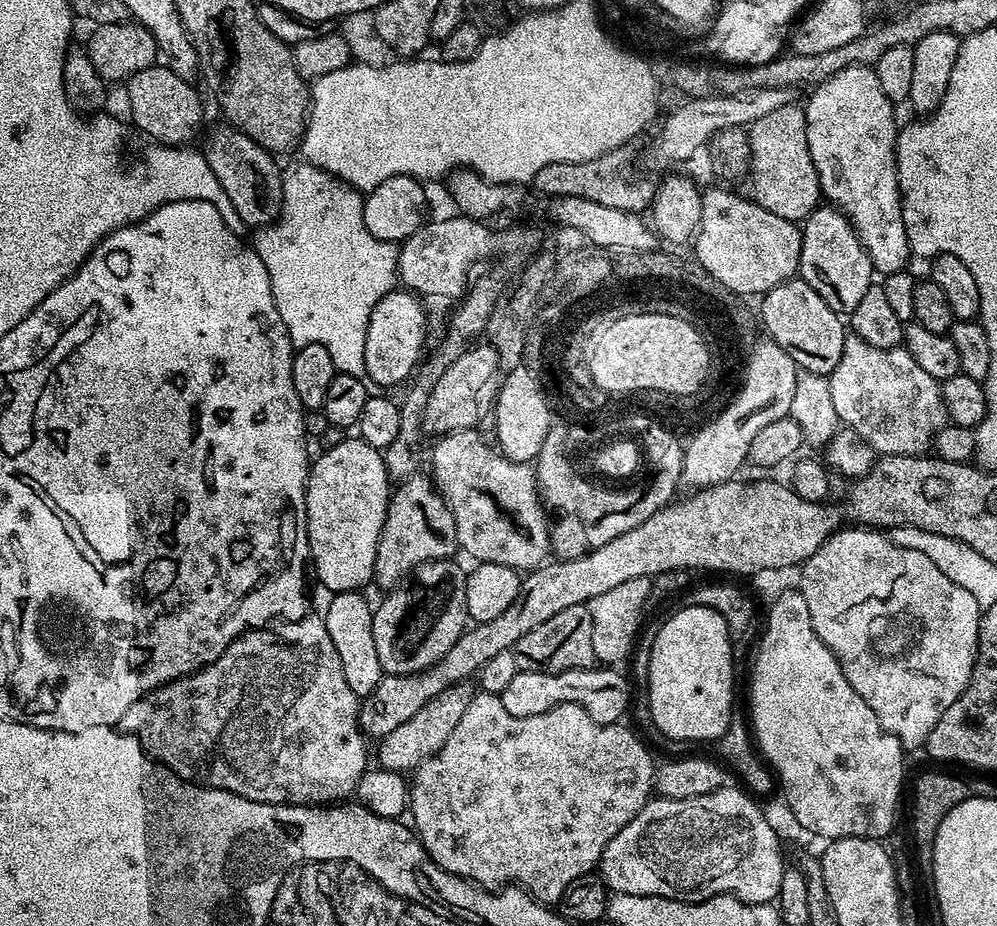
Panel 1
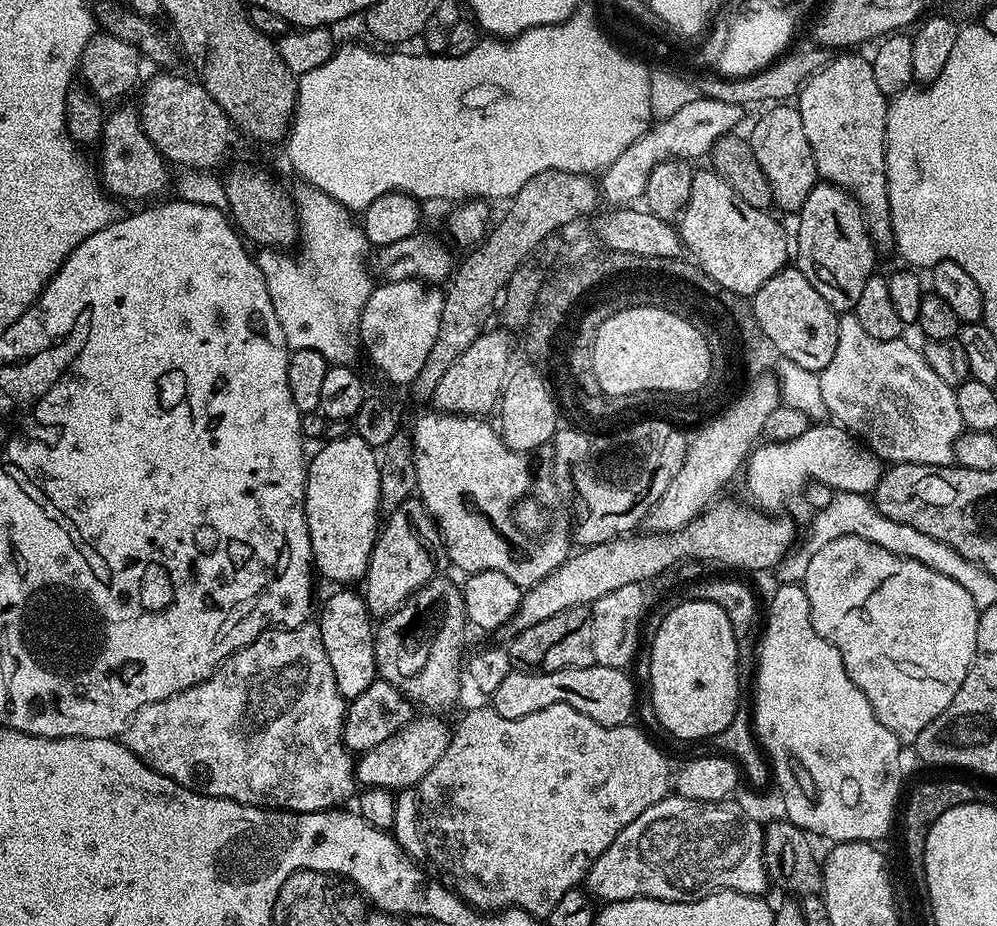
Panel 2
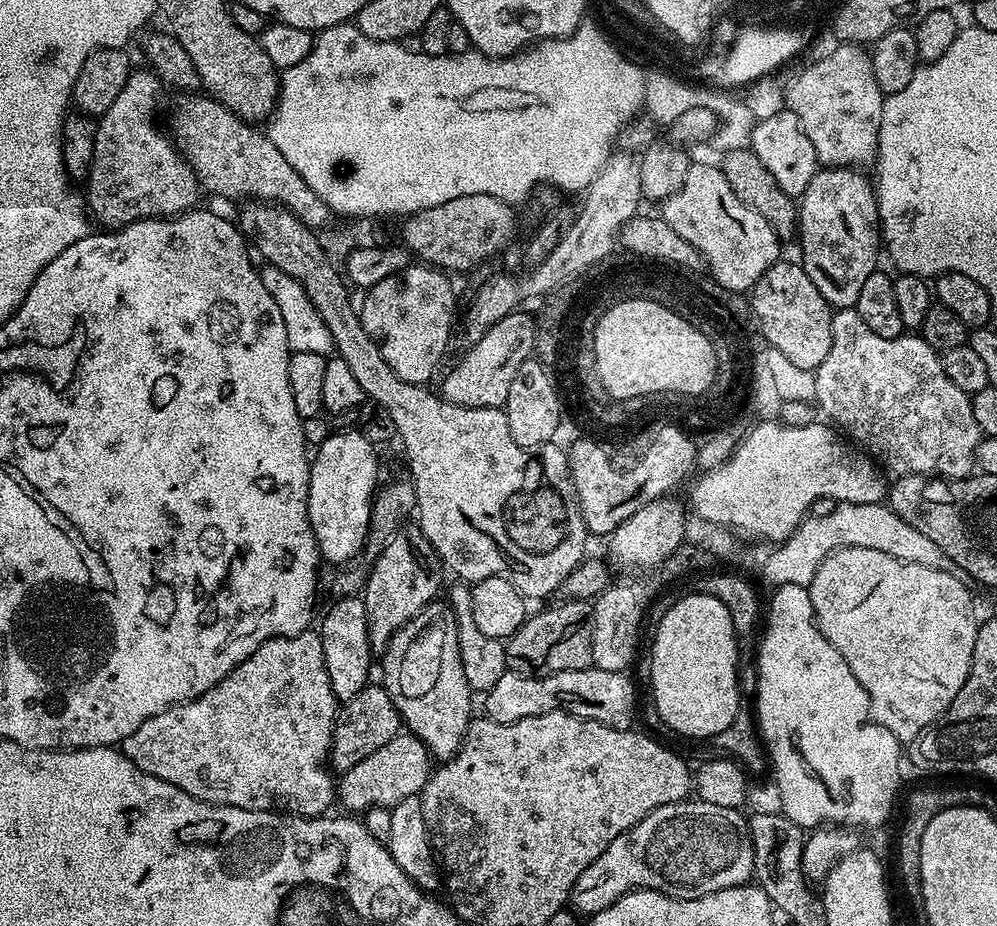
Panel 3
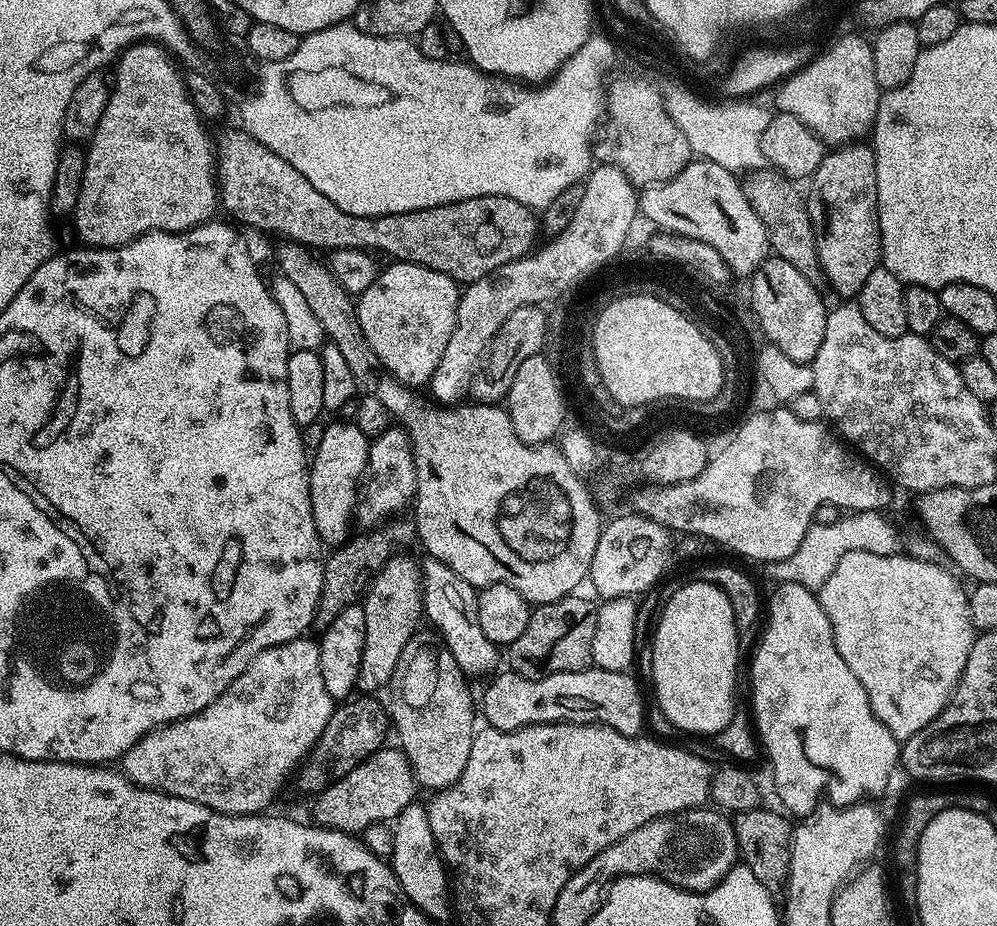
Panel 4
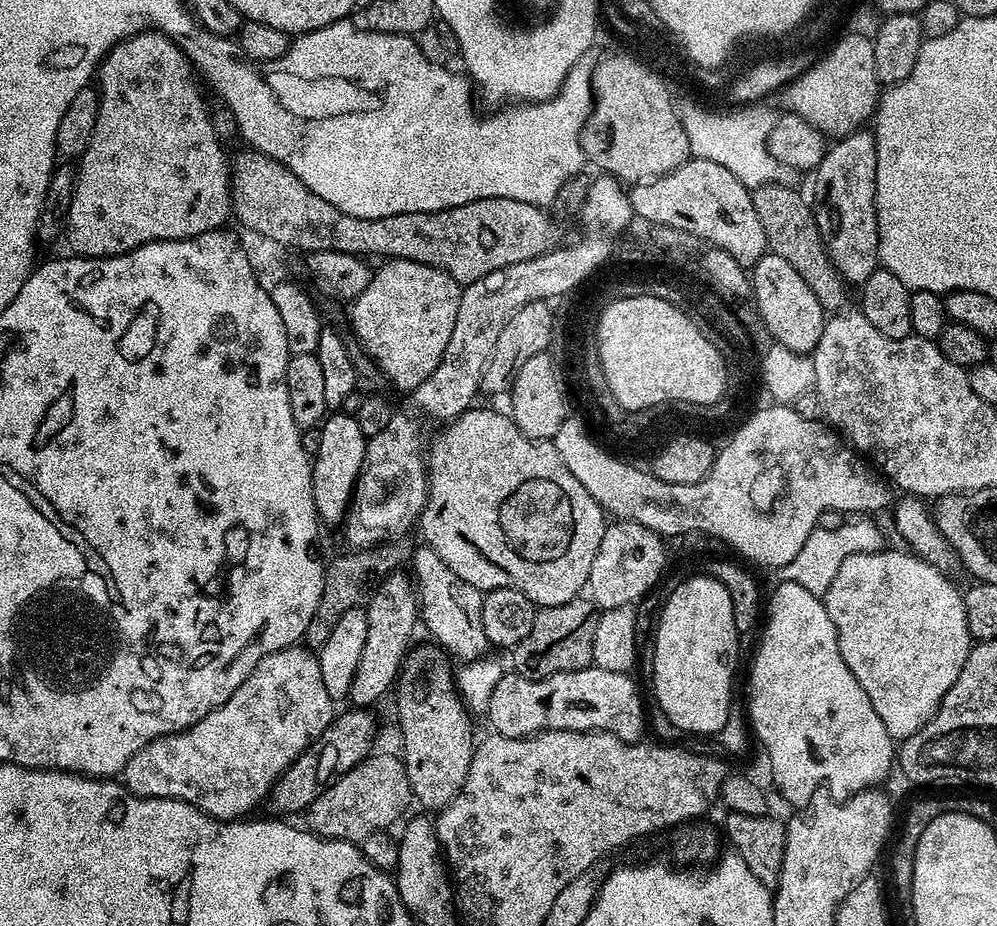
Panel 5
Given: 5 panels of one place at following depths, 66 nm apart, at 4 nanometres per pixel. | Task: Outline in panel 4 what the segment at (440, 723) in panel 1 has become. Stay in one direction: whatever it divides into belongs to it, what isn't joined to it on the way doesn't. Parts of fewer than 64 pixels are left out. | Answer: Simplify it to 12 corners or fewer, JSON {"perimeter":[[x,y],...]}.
{"perimeter":[[385,746],[319,793],[317,825],[349,834],[417,799],[403,750]]}

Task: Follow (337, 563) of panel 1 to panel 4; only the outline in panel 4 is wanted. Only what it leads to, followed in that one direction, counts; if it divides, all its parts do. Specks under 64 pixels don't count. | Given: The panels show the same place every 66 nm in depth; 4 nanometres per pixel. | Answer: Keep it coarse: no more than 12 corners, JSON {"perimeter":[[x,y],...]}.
{"perimeter":[[328,424],[308,470],[325,545],[349,539],[369,437]]}

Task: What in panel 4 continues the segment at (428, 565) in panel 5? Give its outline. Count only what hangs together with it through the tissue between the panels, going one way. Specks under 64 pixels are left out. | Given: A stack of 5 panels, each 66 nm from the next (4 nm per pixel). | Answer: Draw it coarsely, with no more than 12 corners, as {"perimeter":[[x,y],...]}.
{"perimeter":[[422,564],[424,616],[469,678],[488,678],[501,649],[460,605],[462,581]]}

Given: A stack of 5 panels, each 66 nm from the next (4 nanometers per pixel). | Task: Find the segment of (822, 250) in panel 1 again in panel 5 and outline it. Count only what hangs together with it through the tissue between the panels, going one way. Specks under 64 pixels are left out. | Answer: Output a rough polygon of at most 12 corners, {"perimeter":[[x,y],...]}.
{"perimeter":[[876,134],[839,137],[814,172],[816,225],[845,284],[880,259]]}

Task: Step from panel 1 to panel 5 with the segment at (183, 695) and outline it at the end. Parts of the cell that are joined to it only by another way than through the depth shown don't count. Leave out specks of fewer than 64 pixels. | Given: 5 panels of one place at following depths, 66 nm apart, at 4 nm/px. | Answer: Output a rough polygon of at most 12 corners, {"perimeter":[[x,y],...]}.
{"perimeter":[[266,654],[126,762],[135,796],[258,807],[332,721],[320,658]]}

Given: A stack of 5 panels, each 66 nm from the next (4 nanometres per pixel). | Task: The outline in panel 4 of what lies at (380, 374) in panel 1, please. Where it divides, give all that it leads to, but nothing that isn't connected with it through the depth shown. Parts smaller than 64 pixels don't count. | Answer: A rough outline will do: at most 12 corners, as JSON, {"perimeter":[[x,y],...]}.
{"perimeter":[[381,267],[358,322],[384,369],[420,390],[454,334],[461,289]]}

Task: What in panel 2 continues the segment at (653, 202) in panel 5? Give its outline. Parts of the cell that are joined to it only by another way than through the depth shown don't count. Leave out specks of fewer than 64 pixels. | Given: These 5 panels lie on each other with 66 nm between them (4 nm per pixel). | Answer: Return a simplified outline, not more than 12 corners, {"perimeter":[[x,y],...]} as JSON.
{"perimeter":[[697,171],[680,243],[709,281],[751,298],[790,260],[771,211]]}

